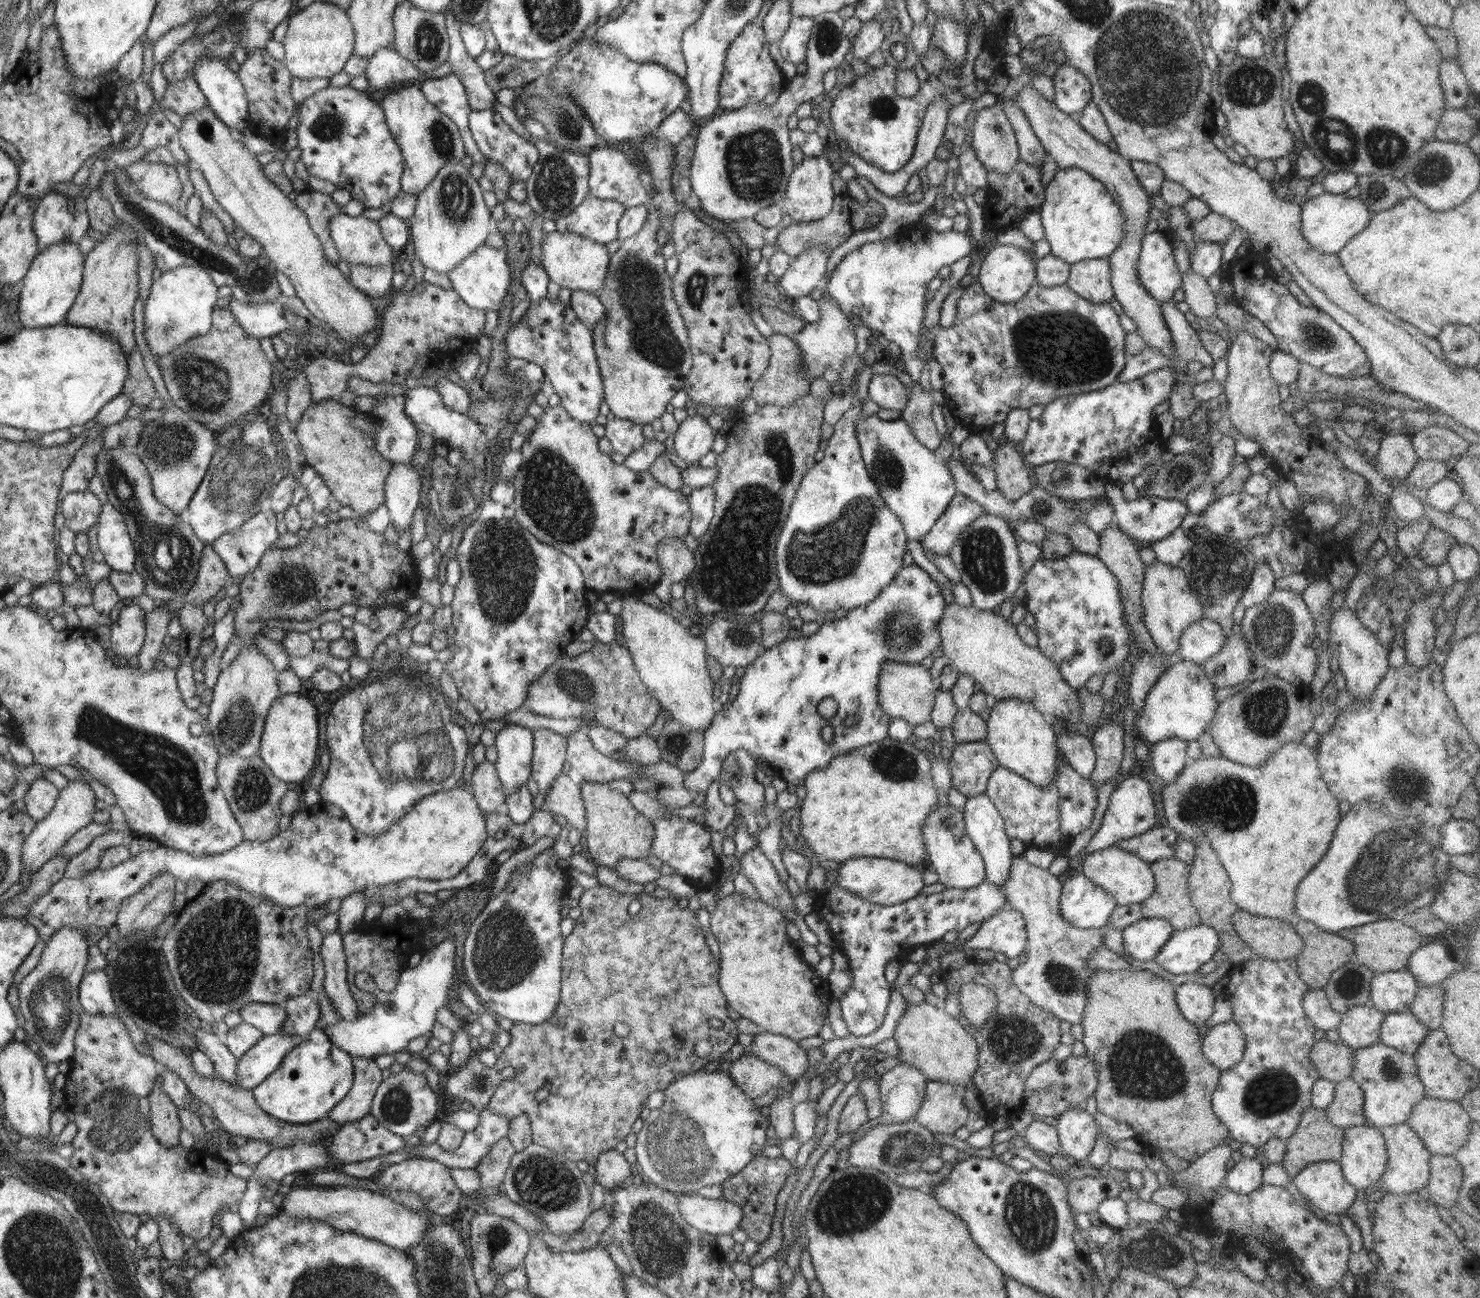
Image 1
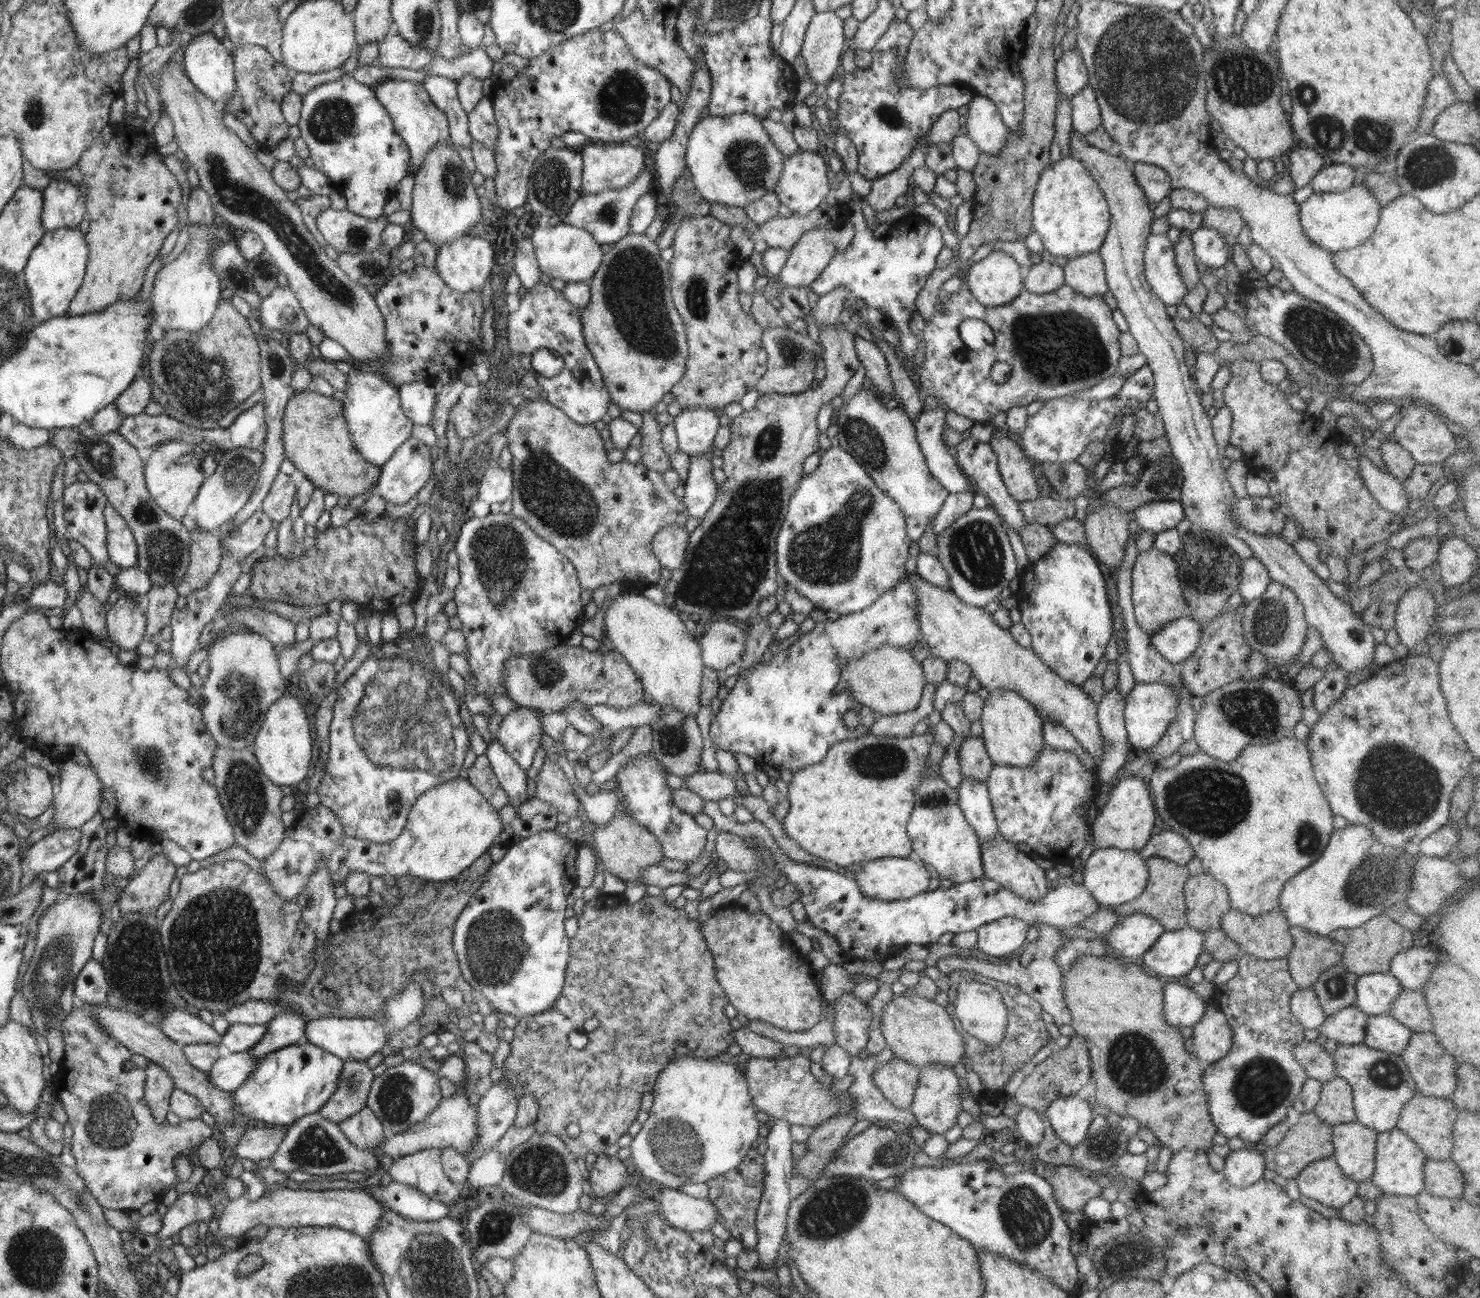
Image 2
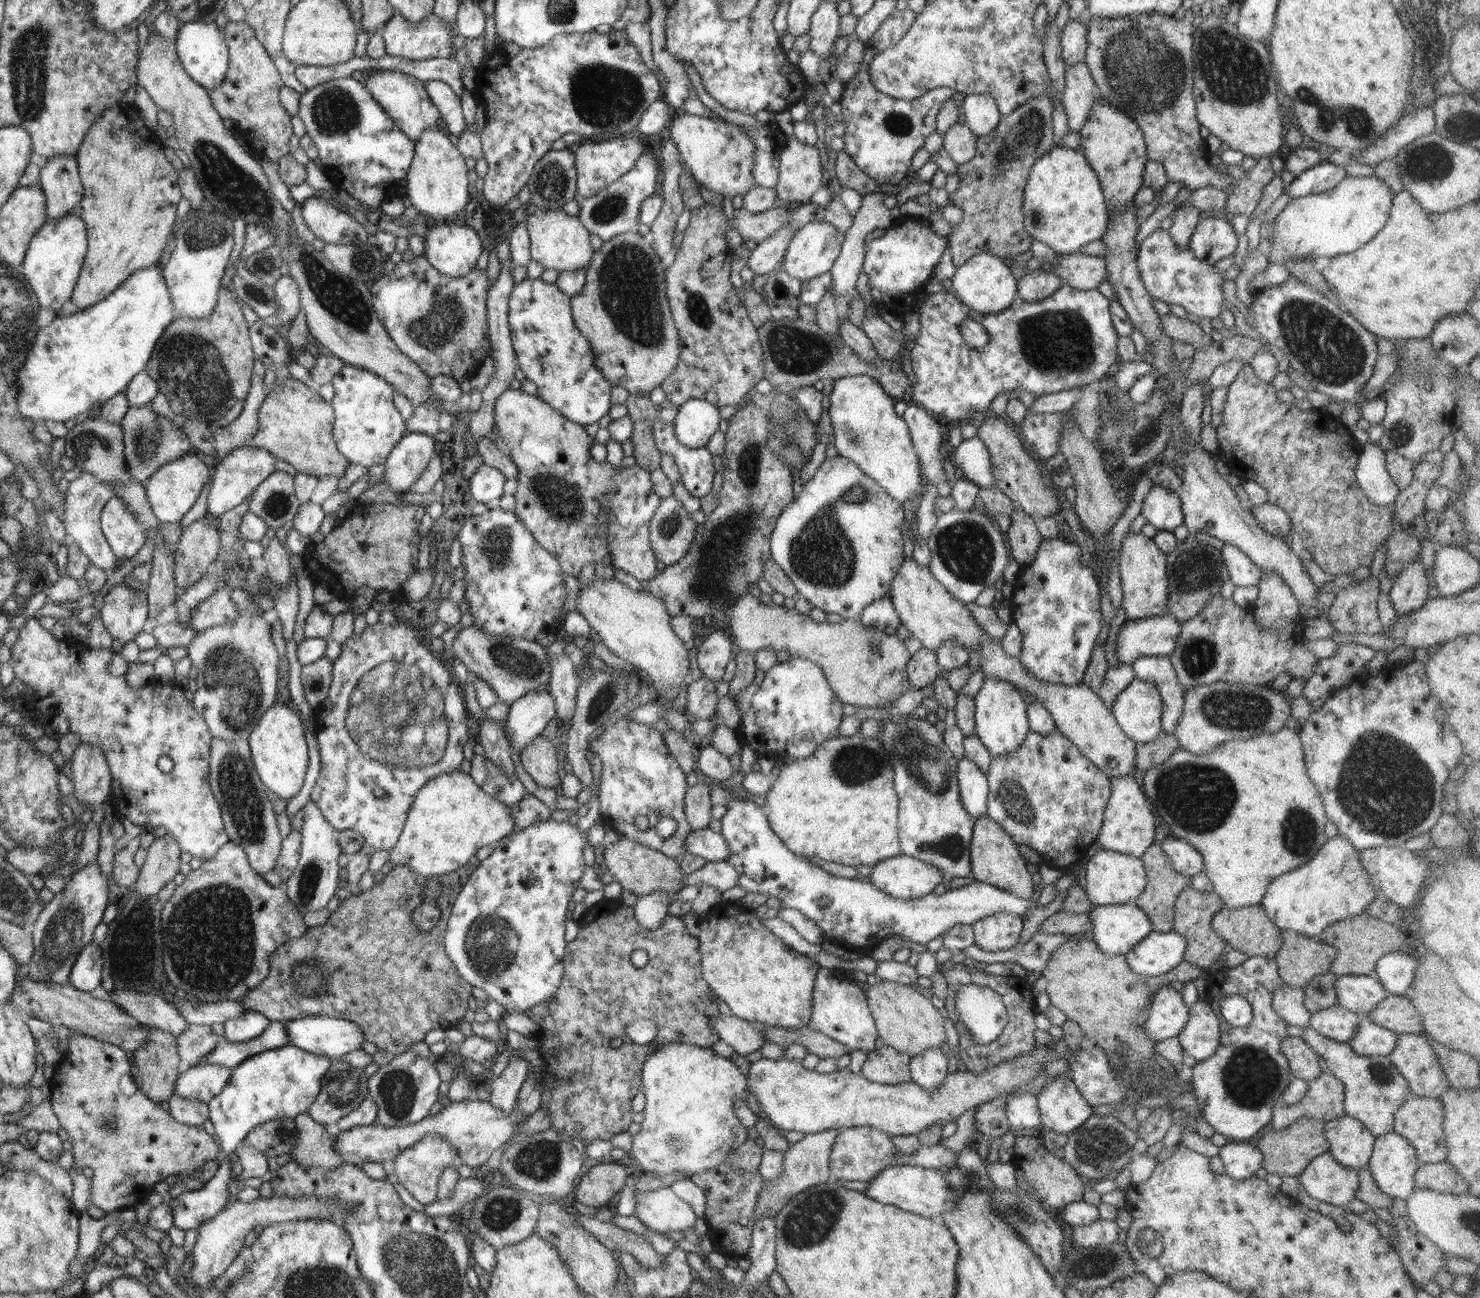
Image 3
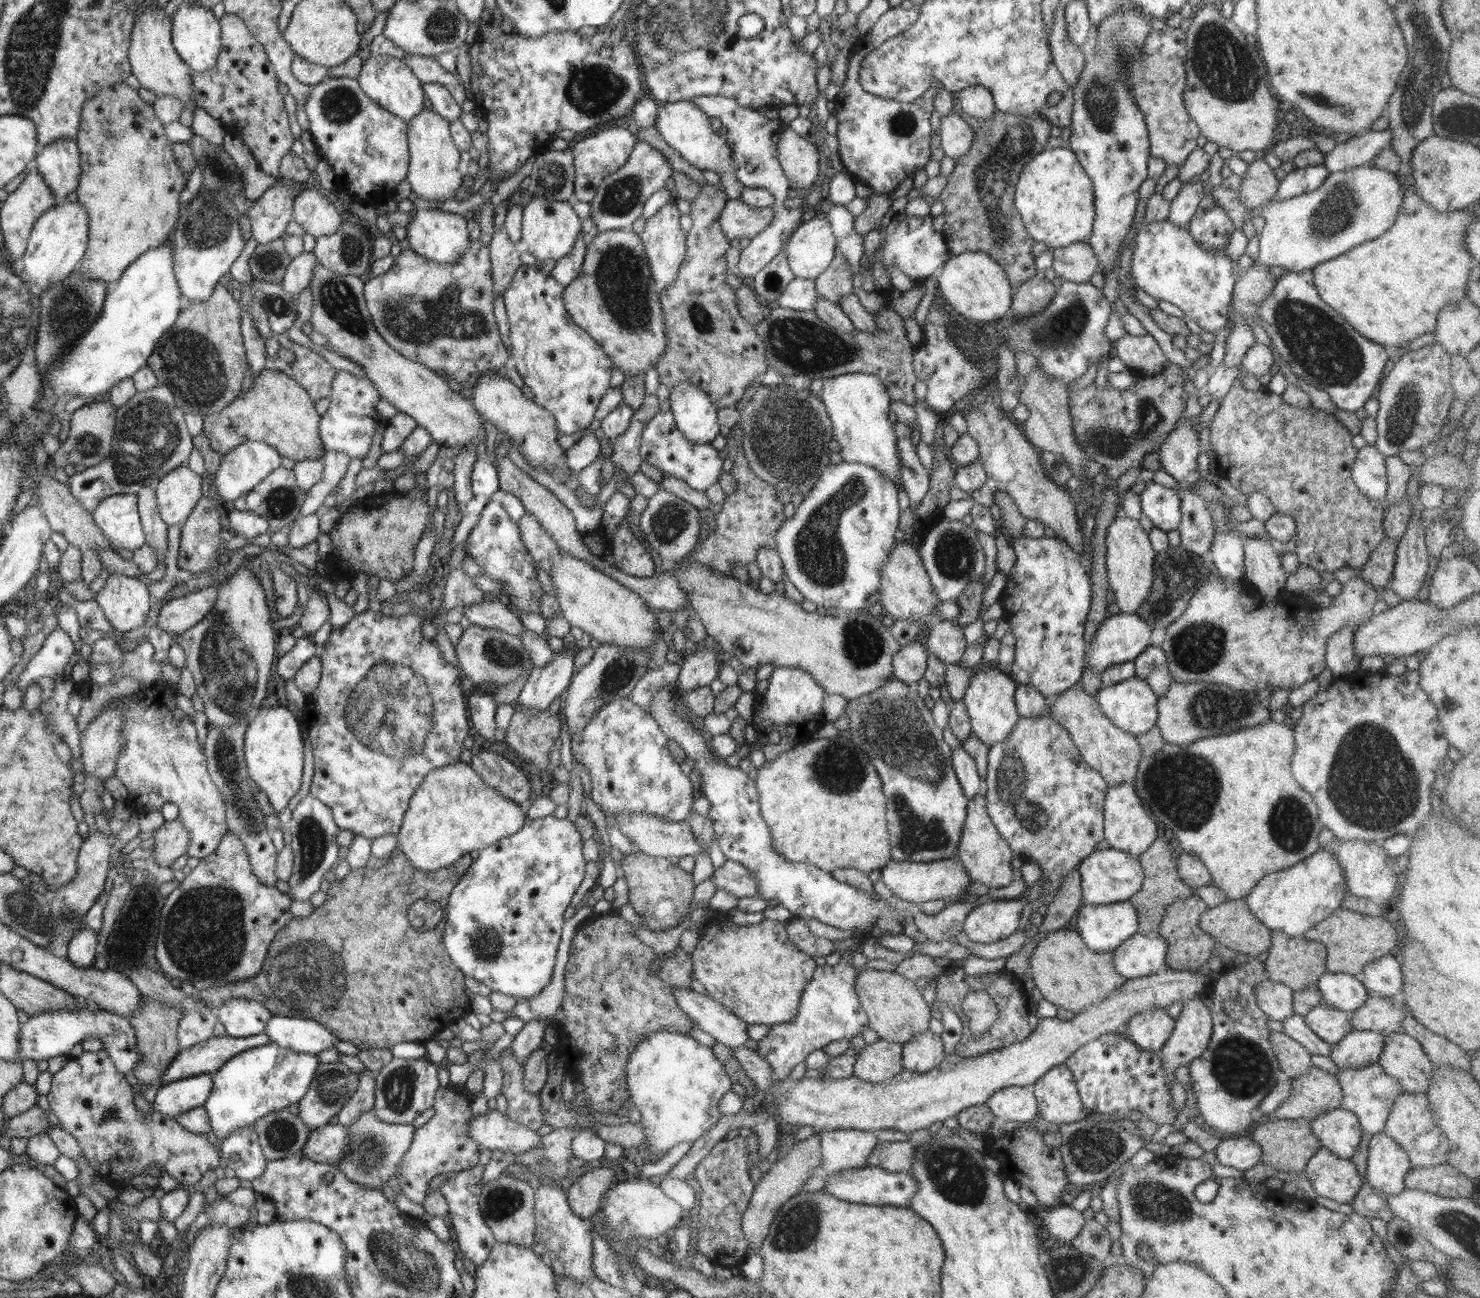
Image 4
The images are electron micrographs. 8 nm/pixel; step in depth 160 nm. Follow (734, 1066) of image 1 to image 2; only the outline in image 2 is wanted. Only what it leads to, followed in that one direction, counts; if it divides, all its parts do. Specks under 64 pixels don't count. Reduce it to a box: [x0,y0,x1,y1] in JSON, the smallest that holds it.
[744,1052,857,1126]

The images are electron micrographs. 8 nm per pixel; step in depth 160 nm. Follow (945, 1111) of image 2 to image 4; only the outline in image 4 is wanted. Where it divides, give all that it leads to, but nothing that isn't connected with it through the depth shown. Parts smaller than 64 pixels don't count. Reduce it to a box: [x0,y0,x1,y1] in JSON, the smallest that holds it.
[903,1029,945,1073]

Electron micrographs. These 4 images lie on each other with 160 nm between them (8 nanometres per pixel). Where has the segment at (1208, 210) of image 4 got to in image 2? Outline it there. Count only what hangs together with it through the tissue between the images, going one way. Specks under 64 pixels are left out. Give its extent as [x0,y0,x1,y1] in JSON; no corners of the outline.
[1191,226,1229,269]

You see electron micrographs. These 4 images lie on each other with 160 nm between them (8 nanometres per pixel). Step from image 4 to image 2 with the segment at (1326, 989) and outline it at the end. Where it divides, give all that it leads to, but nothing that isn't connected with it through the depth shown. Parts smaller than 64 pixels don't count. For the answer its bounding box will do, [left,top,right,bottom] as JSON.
[1353,972,1403,1015]

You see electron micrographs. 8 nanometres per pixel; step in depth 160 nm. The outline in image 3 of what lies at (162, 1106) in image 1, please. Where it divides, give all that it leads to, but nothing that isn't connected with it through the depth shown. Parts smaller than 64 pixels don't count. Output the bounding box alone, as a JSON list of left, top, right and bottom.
[134,1027,187,1104]

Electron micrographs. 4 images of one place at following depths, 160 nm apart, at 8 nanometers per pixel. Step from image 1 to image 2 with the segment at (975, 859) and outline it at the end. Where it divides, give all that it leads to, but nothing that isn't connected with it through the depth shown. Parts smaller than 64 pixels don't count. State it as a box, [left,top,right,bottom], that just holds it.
[908,767,985,884]

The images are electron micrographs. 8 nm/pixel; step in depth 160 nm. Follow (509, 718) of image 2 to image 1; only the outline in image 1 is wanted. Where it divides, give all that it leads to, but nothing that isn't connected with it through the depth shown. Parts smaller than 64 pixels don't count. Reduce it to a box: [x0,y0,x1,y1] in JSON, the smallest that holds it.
[494,724,533,794]

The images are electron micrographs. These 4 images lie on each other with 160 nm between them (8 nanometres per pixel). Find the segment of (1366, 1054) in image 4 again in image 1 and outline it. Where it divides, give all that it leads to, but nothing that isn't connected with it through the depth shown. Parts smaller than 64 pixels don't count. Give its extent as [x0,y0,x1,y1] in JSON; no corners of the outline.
[1380,1011,1430,1055]

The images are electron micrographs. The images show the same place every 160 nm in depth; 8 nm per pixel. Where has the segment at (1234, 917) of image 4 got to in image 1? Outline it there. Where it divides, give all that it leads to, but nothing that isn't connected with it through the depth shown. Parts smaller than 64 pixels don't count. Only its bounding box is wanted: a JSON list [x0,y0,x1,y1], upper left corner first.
[1231,909,1303,961]

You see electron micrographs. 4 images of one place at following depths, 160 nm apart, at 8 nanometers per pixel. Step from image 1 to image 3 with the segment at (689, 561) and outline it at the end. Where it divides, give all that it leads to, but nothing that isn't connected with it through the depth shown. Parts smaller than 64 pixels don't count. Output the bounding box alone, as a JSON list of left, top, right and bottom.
[649,496,697,566]

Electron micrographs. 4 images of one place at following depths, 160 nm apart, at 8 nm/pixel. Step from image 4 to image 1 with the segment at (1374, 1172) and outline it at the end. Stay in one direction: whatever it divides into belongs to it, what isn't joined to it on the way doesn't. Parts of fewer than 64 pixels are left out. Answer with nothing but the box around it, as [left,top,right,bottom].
[1376,1122,1432,1194]

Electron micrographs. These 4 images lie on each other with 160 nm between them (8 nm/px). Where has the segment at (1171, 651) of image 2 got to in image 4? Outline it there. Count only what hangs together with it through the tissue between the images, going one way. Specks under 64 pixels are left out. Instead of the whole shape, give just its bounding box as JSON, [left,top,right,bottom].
[1084,613,1154,673]

